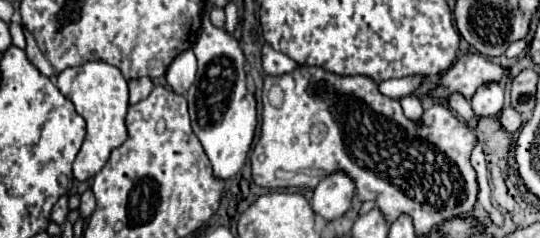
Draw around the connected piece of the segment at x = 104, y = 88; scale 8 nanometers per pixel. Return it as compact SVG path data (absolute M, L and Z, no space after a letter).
M97 60L97 62L85 62L83 66L77 68L65 68L63 72L59 72L57 88L63 96L67 96L75 104L77 114L81 114L87 122L85 142L73 162L73 176L79 182L87 182L107 164L111 152L127 140L127 126L125 126L125 116L129 108L127 80L119 72L119 68Z

